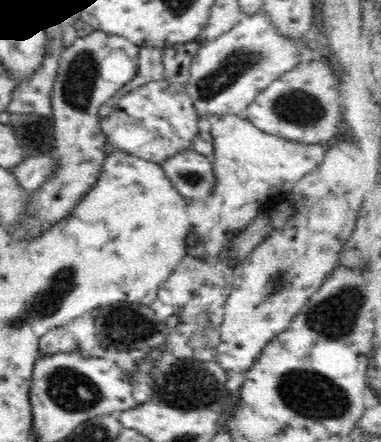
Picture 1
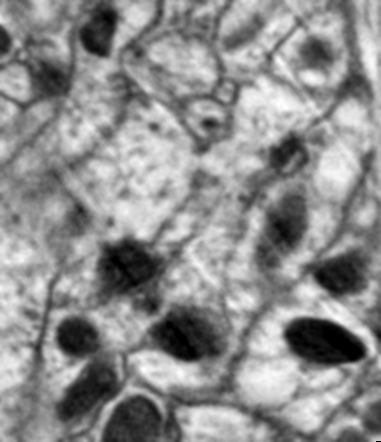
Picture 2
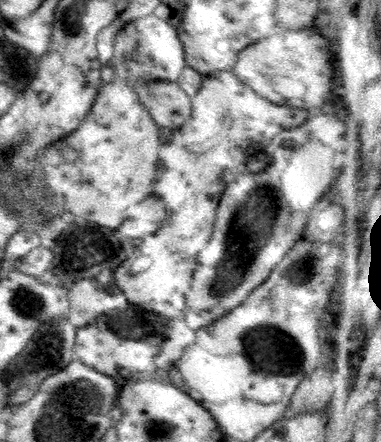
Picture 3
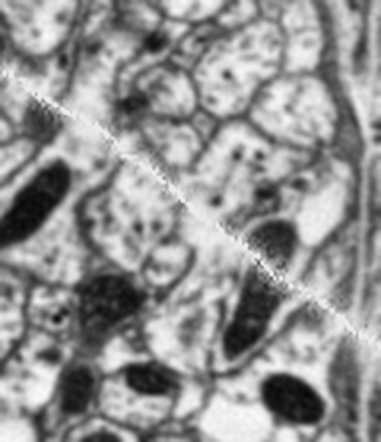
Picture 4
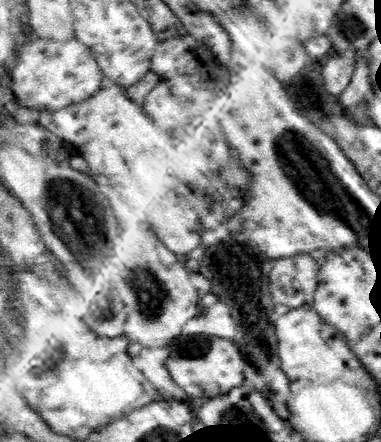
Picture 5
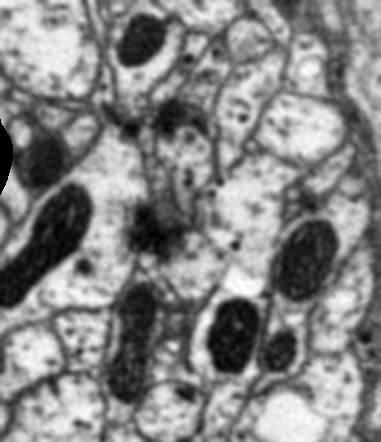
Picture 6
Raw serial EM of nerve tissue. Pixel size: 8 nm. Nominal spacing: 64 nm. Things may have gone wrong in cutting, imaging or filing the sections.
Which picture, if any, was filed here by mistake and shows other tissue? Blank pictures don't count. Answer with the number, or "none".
none

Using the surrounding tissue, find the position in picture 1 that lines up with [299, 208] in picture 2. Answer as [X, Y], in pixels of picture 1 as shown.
[291, 259]

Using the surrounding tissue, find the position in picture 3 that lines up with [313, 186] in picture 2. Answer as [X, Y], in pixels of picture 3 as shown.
[281, 188]

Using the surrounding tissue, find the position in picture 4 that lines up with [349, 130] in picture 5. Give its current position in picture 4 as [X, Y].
[0, 157]

